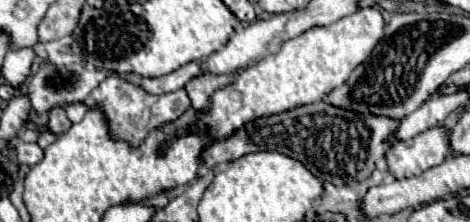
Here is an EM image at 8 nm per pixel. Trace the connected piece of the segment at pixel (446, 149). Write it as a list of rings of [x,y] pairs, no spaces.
[[[434,126],[416,138],[394,144],[386,152],[388,172],[394,178],[418,176],[446,160],[450,154],[450,134],[446,126]]]

